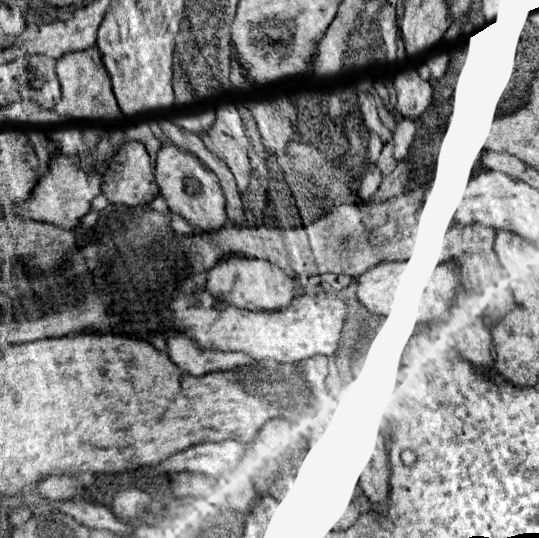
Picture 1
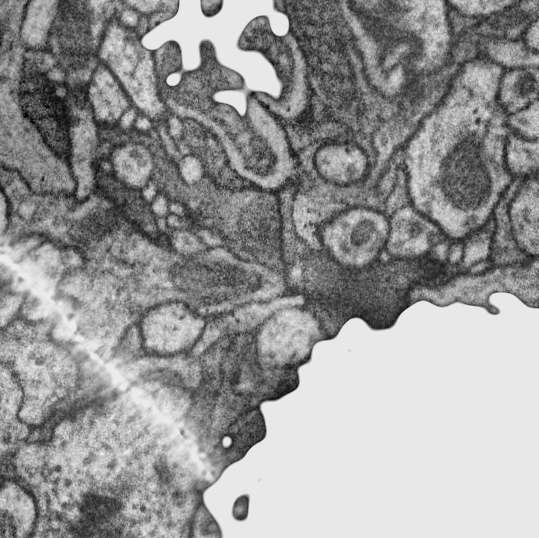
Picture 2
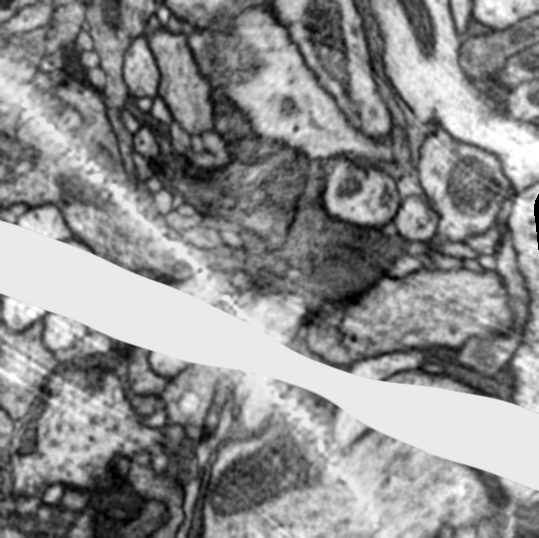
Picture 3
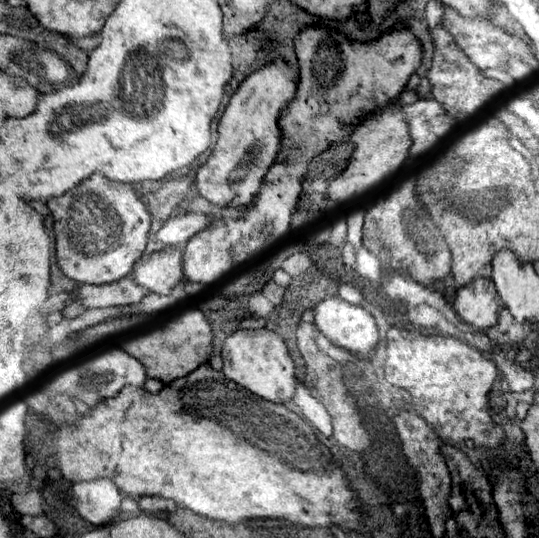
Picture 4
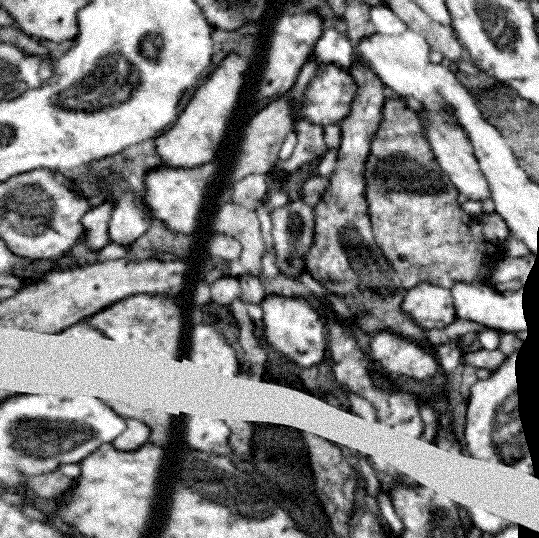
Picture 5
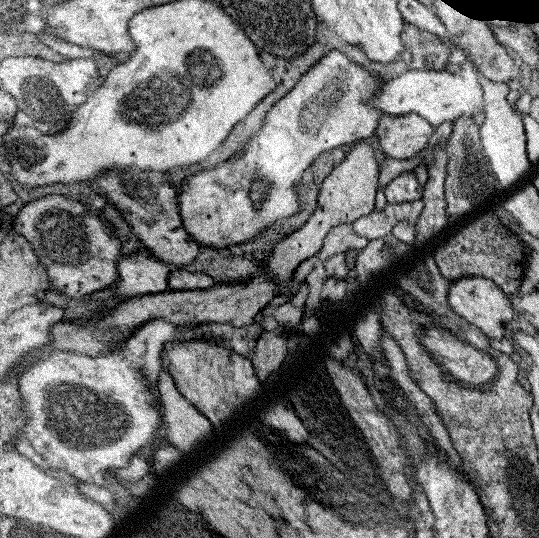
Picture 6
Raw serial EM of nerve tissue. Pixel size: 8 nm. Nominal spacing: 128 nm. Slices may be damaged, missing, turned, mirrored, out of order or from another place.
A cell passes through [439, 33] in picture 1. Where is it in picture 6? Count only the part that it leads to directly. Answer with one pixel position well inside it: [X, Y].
[352, 190]

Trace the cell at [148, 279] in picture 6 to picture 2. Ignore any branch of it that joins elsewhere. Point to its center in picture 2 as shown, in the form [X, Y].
[199, 81]

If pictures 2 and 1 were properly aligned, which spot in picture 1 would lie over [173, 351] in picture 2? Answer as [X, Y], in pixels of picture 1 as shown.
[379, 306]

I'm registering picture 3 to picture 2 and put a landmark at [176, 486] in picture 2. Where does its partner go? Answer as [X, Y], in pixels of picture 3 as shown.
[155, 496]

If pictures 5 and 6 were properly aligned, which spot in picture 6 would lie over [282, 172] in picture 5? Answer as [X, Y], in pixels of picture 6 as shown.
[380, 206]

